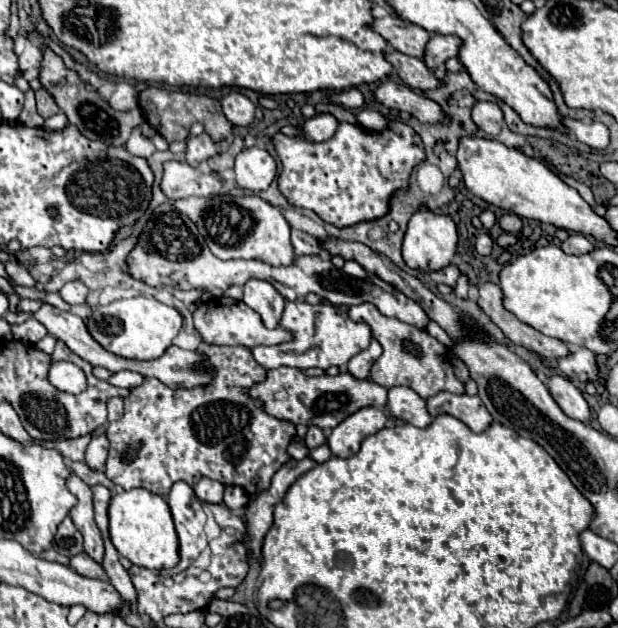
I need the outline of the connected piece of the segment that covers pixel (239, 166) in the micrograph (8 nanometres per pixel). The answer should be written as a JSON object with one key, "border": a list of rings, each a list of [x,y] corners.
{"border":[[[246,148],[236,156],[236,182],[240,188],[260,192],[270,186],[276,176],[276,162],[264,148]]]}

